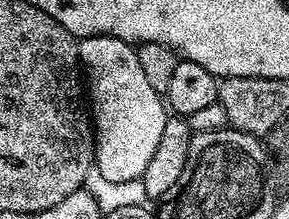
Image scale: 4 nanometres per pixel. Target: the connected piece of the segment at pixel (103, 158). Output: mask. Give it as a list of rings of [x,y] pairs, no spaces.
[[[112,36],[85,37],[78,55],[88,86],[97,172],[118,184],[139,180],[160,143],[168,116],[165,102],[149,85],[137,50],[129,42]]]

